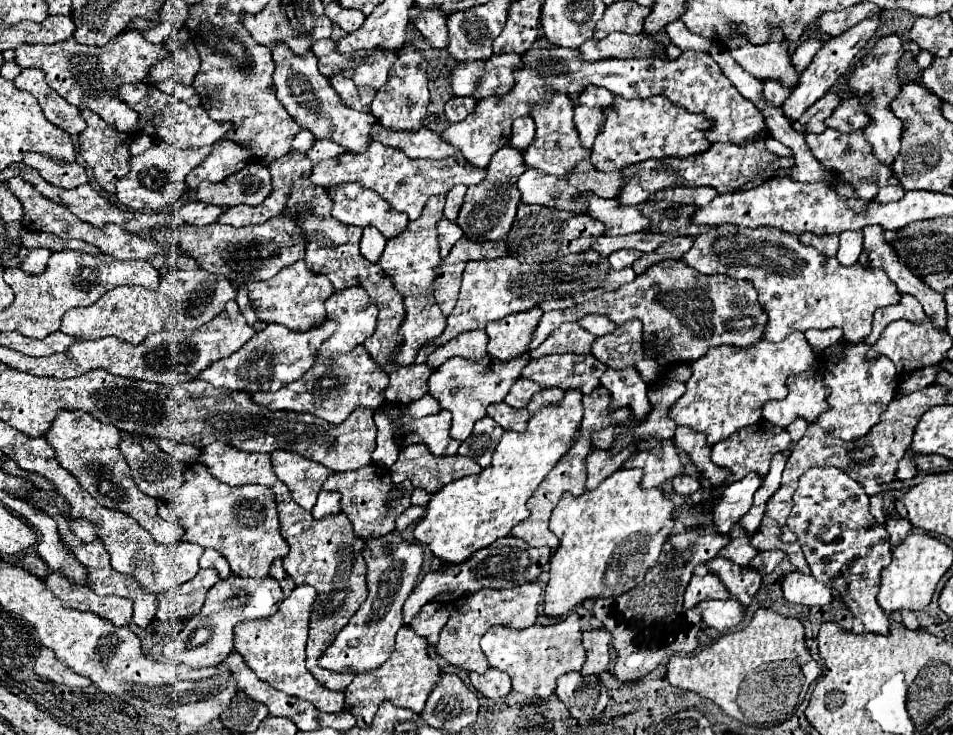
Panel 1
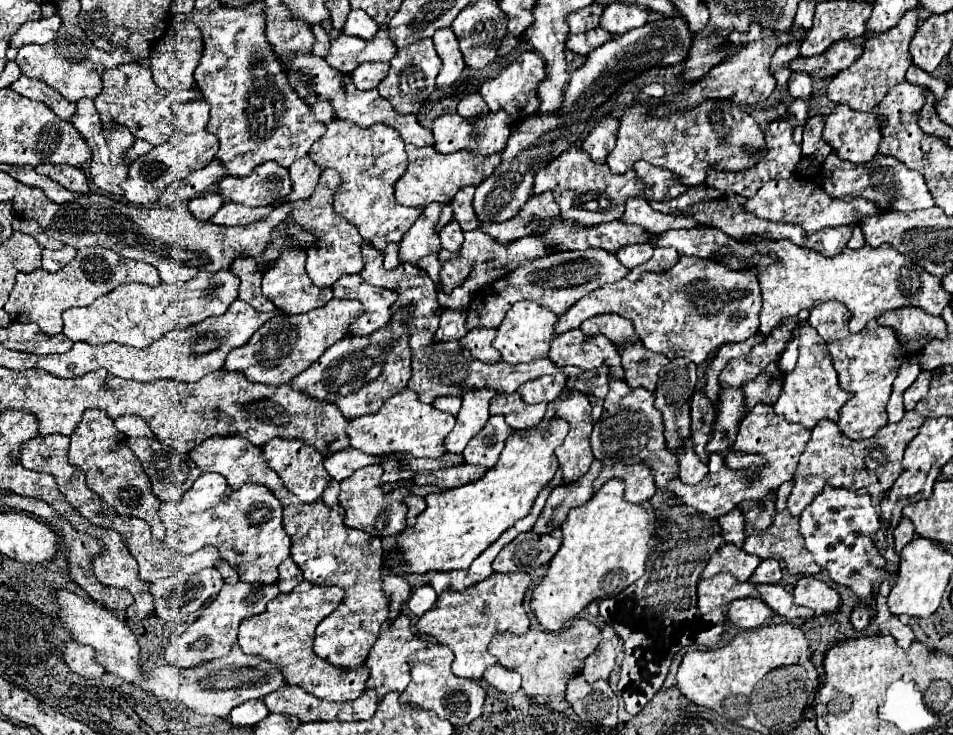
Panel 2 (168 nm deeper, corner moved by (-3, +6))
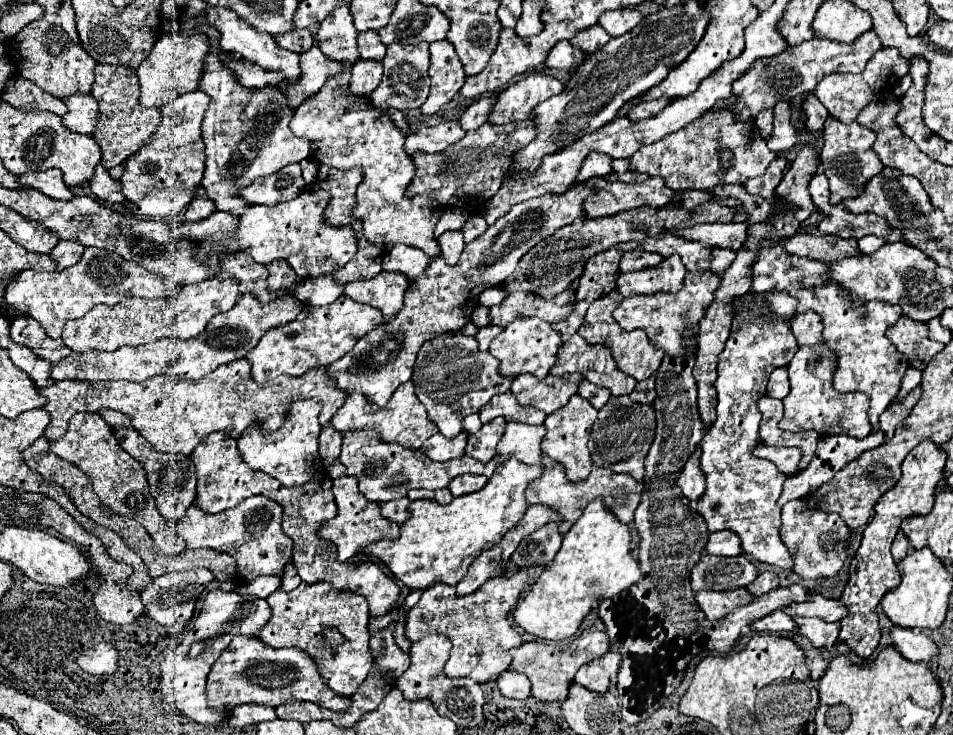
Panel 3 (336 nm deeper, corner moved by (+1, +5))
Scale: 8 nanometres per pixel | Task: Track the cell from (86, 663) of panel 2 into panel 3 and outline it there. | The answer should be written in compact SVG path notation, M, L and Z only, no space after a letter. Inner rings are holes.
M101 642L93 648L83 650L77 656L77 664L87 674L113 674L117 670L117 650L113 644Z

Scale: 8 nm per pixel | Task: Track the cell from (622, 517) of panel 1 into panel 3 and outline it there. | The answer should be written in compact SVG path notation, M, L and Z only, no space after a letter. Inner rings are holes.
M595 498L569 528L555 560L543 570L531 592L517 604L515 622L529 634L545 640L573 636L597 600L613 598L641 578L639 562L631 554L631 532Z

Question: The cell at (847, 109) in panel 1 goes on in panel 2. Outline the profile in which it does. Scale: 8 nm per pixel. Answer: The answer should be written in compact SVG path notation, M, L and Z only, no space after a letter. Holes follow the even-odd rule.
M837 105L825 119L823 141L829 143L841 161L855 165L867 163L877 155L881 129L871 113L851 111L847 105Z

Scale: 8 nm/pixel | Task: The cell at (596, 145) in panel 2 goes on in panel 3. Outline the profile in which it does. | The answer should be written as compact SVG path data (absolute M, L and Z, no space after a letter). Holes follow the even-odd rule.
M589 152L587 158L583 160L583 166L581 166L577 180L587 180L591 176L607 176L611 172L611 162L613 162L613 158L607 154Z

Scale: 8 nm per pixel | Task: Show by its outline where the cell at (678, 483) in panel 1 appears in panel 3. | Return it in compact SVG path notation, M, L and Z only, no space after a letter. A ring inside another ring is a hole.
M697 448L691 458L687 460L685 468L681 470L681 476L677 480L679 488L683 490L683 494L689 498L689 500L697 500L703 496L703 470L699 468L699 456L701 456L701 450Z

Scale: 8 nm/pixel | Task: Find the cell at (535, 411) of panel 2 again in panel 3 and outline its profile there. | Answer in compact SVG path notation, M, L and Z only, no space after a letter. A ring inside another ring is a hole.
M511 392L493 396L479 412L481 422L487 424L497 416L503 416L507 422L525 422L525 424L543 424L545 412L539 412L537 408L521 406Z

